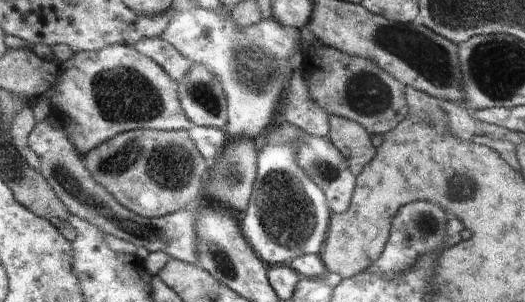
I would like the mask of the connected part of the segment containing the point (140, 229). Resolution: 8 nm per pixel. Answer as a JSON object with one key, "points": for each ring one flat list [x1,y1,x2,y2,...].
{"points":[[49,115,35,123,28,137,28,143,30,149,39,157,41,174,49,180,50,187,54,188,54,193,69,208,69,212,80,219,86,219,86,223,98,227,104,234,129,242,132,249,144,246,151,252,164,251,174,260,199,266,196,255,198,215,194,213,194,209,180,209,159,218,145,218,126,209,113,198,113,195,94,181,91,172,86,171,86,166,81,159,78,159,78,152,67,131,63,126,58,127,54,123,55,120,55,117]]}

